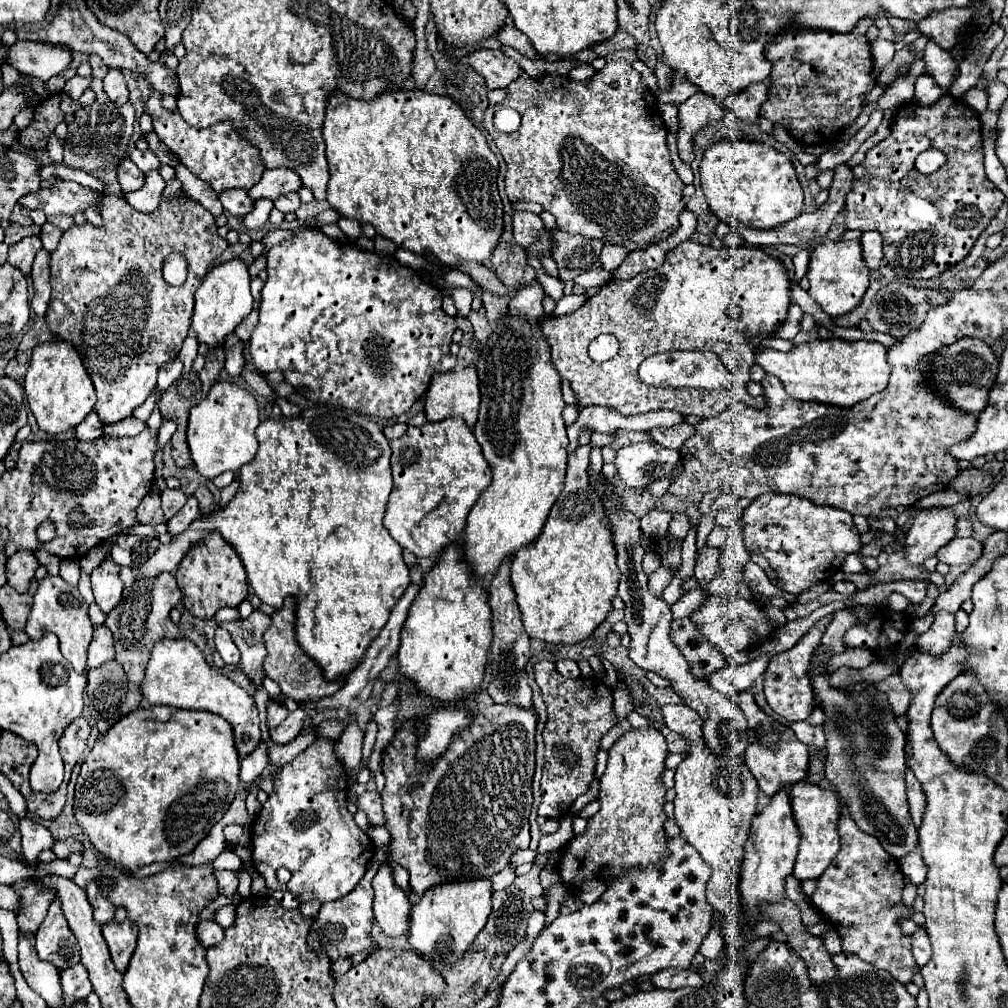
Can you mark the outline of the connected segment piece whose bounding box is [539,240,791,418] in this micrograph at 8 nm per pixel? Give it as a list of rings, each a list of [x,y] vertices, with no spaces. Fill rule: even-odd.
[[[693,240],[681,242],[665,256],[665,264],[657,270],[647,270],[637,274],[631,280],[611,280],[607,282],[595,296],[587,298],[585,304],[567,316],[551,316],[543,320],[541,332],[551,346],[551,362],[561,378],[571,382],[575,392],[575,400],[579,408],[587,406],[607,406],[617,410],[623,416],[635,416],[641,412],[651,410],[675,410],[679,414],[695,414],[701,418],[717,416],[727,404],[735,400],[747,402],[747,406],[755,410],[765,410],[765,396],[751,396],[747,394],[747,382],[751,380],[749,368],[755,362],[757,348],[749,342],[749,338],[757,334],[773,334],[787,316],[791,304],[789,292],[789,276],[783,264],[765,254],[759,248],[711,248],[703,246]],[[601,334],[611,334],[619,340],[619,352],[613,360],[597,364],[587,356],[587,348],[591,340]],[[663,350],[709,350],[723,358],[729,372],[733,374],[733,386],[727,394],[709,394],[707,390],[693,390],[693,388],[657,388],[647,386],[639,380],[637,368],[639,364]]]

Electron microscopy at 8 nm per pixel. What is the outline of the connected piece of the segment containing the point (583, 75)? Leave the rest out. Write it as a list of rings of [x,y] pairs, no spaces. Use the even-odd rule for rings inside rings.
[[[585,64],[585,66],[577,66],[577,68],[573,68],[571,74],[573,74],[573,80],[575,80],[575,82],[589,82],[589,80],[593,78],[595,70],[593,70],[591,66]]]

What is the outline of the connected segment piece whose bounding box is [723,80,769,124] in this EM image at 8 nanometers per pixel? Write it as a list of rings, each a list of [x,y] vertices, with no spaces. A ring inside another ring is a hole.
[[[763,80],[759,84],[749,86],[749,90],[743,90],[741,94],[731,96],[729,100],[723,102],[725,110],[733,112],[737,118],[741,118],[747,124],[757,124],[761,104],[767,100],[767,86],[769,86],[769,80]]]

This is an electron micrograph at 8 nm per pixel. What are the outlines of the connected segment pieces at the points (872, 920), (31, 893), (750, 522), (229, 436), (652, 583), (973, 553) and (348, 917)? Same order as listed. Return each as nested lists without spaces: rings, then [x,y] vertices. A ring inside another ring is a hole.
[[[849,816],[839,820],[841,850],[833,858],[831,866],[819,878],[817,892],[811,896],[813,904],[823,916],[827,916],[835,930],[843,938],[843,952],[853,952],[861,960],[887,970],[899,982],[911,982],[917,964],[911,954],[911,936],[905,936],[897,920],[909,916],[913,910],[901,902],[903,872],[893,856],[889,856],[877,838],[861,832]]]
[[[15,882],[13,890],[19,894],[19,910],[17,910],[17,924],[21,934],[31,934],[39,930],[47,908],[53,900],[53,894],[41,890],[41,886],[33,886],[33,882]]]
[[[761,494],[759,498],[755,498],[747,508],[745,508],[745,516],[743,520],[743,544],[747,548],[749,554],[761,554],[763,558],[769,560],[771,568],[779,574],[779,582],[781,588],[789,594],[801,594],[805,590],[809,590],[811,586],[831,578],[843,564],[845,554],[853,554],[859,552],[861,548],[861,540],[859,540],[859,532],[853,524],[851,514],[845,514],[845,510],[833,510],[829,506],[819,508],[813,506],[811,502],[805,502],[805,498],[793,498],[791,494]]]
[[[217,382],[207,398],[193,406],[187,426],[187,442],[193,464],[201,476],[215,478],[223,472],[239,472],[241,466],[253,460],[257,452],[255,428],[259,426],[257,400],[249,390],[233,382]]]
[[[659,566],[651,576],[649,576],[649,592],[657,598],[661,598],[663,590],[669,586],[669,582],[673,580],[673,568],[667,570],[667,566]]]
[[[953,538],[945,546],[937,550],[937,560],[949,566],[957,564],[973,564],[981,558],[983,544],[975,538]]]
[[[373,860],[369,862],[369,870],[365,872],[365,878],[361,878],[361,882],[357,884],[357,890],[353,890],[353,894],[337,900],[337,902],[325,902],[319,910],[319,914],[315,916],[311,930],[309,930],[309,950],[313,952],[325,952],[331,960],[337,958],[347,958],[353,956],[357,952],[365,952],[365,950],[375,950],[377,942],[371,936],[371,928],[373,928],[373,886],[371,880],[377,874],[379,864]]]

